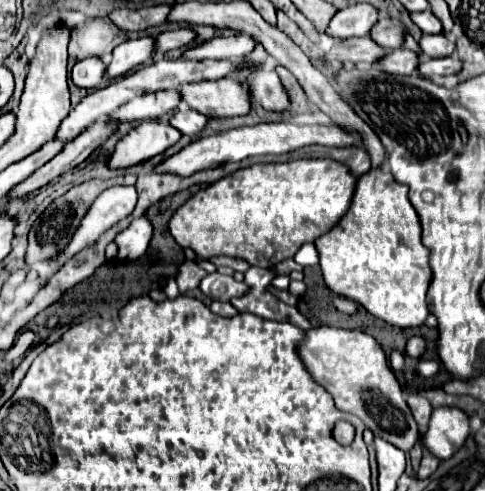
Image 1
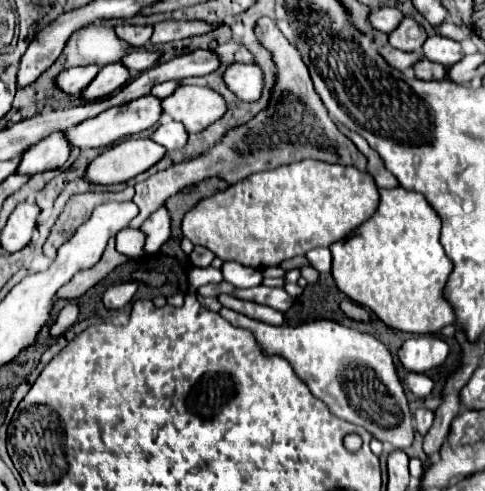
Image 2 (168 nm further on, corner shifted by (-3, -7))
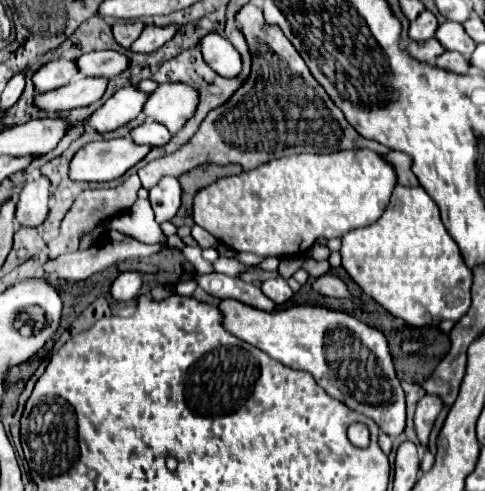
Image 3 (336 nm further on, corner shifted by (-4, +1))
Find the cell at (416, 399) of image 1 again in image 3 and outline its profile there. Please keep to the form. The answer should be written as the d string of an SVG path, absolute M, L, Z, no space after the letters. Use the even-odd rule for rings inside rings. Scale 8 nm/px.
M424 394L424 396L418 400L416 414L414 414L414 424L416 424L416 432L418 432L420 446L422 446L424 450L428 450L428 438L430 438L432 426L434 426L434 422L436 422L436 416L440 414L442 408L444 408L444 402L442 402L440 396Z

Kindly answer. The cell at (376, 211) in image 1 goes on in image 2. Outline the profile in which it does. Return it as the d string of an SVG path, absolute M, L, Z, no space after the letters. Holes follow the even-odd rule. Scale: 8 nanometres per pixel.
M403 186L397 188L381 188L379 190L379 208L375 214L365 220L359 228L355 228L347 238L329 246L333 256L331 274L335 278L337 288L353 302L375 312L387 326L397 328L409 334L437 334L443 326L455 324L453 310L445 304L441 290L445 280L453 268L451 260L447 260L441 244L439 244L441 220L433 212L433 208L425 202L425 198Z

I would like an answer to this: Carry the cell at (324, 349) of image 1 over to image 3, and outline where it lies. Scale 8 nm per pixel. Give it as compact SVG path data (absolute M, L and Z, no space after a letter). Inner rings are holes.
M222 300L218 308L222 312L222 326L230 334L264 350L284 366L310 372L322 388L326 376L326 384L334 386L332 396L346 402L352 410L370 416L388 436L402 434L406 424L404 390L394 372L386 336L380 330L346 312L312 304L264 312L238 300Z

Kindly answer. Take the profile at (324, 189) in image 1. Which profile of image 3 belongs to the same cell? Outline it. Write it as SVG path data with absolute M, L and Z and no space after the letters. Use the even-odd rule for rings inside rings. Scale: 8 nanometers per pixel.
M354 148L334 154L294 154L272 160L262 168L216 180L214 184L202 188L194 198L194 222L236 252L252 252L264 258L298 256L302 252L302 244L306 252L320 236L336 238L350 230L374 224L386 210L394 186L394 166L390 166L388 160L374 150Z

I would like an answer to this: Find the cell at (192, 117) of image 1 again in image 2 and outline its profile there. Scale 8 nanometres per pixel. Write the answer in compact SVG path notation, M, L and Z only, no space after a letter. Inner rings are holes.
M167 120L167 122L163 122L163 124L151 134L151 138L153 138L157 144L165 146L167 150L181 150L181 148L187 144L187 140L189 140L189 132L185 130L185 126L183 126L181 122Z

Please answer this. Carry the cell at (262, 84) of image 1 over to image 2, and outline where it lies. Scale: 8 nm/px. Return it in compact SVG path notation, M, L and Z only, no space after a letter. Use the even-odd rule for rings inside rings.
M233 64L225 72L225 84L243 102L257 102L263 94L265 80L259 66Z

